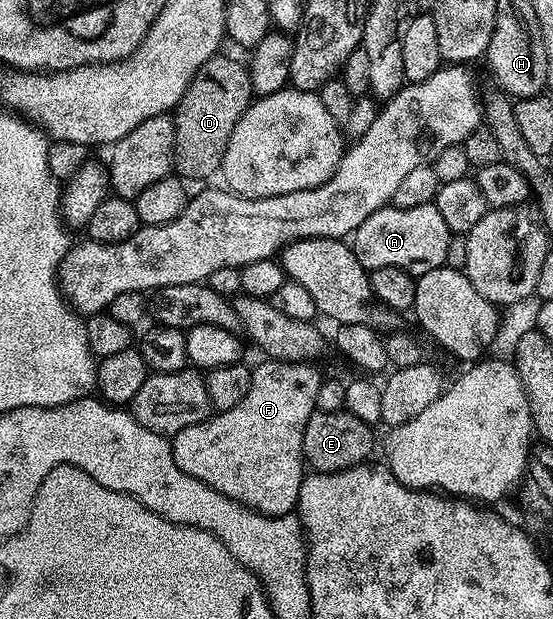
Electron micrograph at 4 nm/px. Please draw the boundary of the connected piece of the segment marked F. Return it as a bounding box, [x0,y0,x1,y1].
[170,358,325,516]

